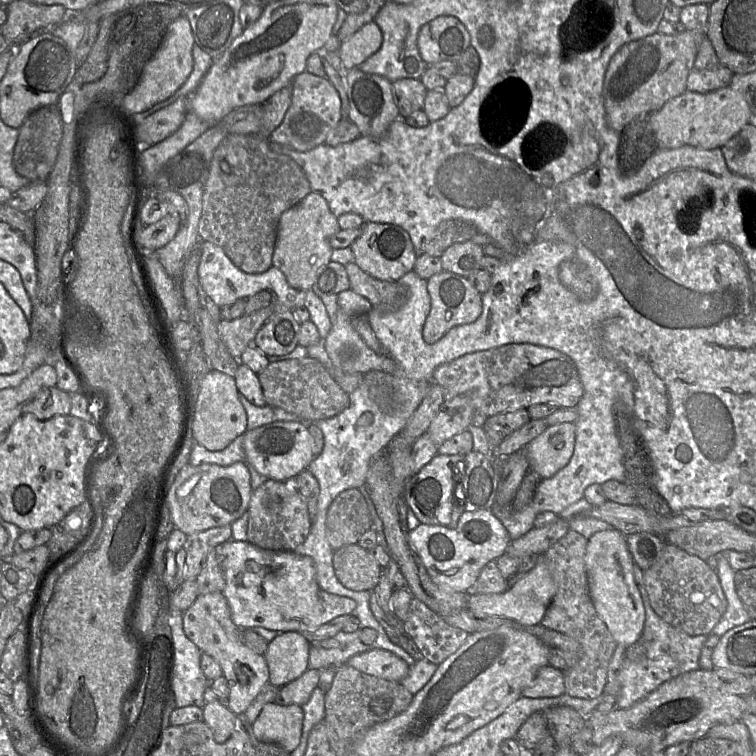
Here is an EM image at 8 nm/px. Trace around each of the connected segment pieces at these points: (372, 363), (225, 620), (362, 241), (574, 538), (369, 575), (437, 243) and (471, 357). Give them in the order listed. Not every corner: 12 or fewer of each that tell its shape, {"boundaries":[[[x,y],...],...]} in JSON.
{"boundaries":[[[340,309],[322,340],[346,373],[393,373],[396,363],[370,349]],[[222,592],[200,594],[184,632],[214,657],[242,715],[269,682]],[[365,222],[350,245],[370,276],[398,281],[416,253],[400,226]],[[569,528],[542,555],[556,593],[540,624],[580,643],[565,694],[604,691],[618,644],[589,595],[587,539]],[[358,543],[335,550],[333,568],[346,588],[370,592],[382,571]],[[462,219],[442,221],[421,254],[440,257],[479,232]],[[505,344],[438,366],[433,381],[487,417],[575,407],[576,365],[553,348]]]}

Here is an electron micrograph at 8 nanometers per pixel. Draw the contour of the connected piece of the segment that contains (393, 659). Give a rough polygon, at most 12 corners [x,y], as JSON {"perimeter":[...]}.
{"perimeter":[[378,648],[347,663],[363,673],[396,682],[410,668]]}

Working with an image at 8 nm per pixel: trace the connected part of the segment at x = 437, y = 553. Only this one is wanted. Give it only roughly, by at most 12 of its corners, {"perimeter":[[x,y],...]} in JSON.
{"perimeter":[[492,510],[409,539],[432,581],[467,593],[511,541]]}

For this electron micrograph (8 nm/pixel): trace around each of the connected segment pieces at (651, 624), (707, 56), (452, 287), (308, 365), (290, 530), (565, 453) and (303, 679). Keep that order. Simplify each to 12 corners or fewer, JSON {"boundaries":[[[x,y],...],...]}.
{"boundaries":[[[643,572],[633,577],[645,610],[644,660],[625,657],[618,709],[699,670],[708,637],[689,636],[650,606]],[[704,34],[686,91],[704,94],[729,87],[733,75]],[[443,270],[426,281],[427,344],[481,315],[482,294]],[[316,359],[271,362],[266,404],[309,421],[350,396]],[[268,479],[249,502],[247,541],[294,551],[312,527],[308,507]],[[575,424],[549,425],[524,451],[530,469],[550,478],[565,467]],[[308,668],[280,687],[276,702],[306,704],[320,684],[320,671]]]}

